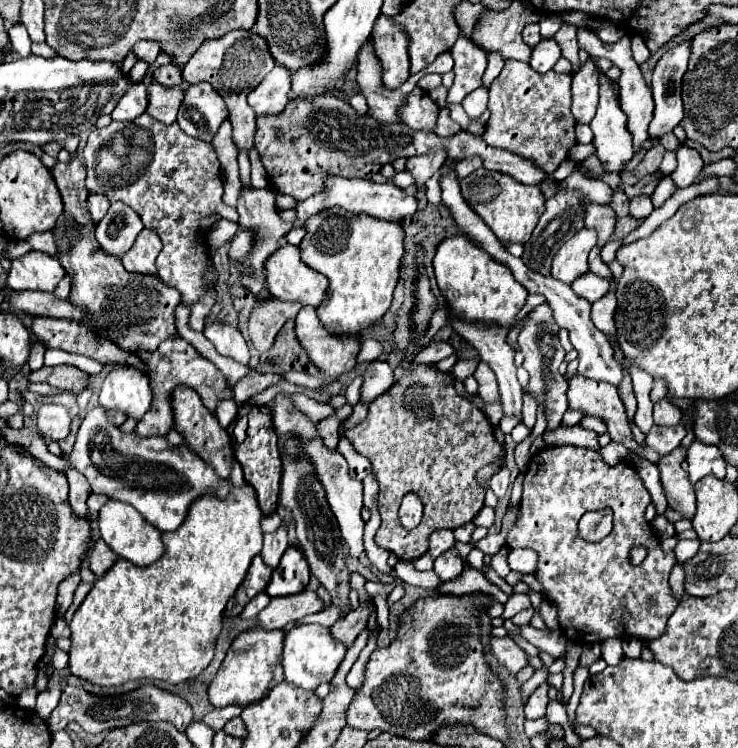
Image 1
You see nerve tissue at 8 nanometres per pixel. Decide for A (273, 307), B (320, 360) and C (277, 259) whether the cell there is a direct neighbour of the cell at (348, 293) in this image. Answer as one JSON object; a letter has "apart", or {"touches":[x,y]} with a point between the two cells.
{"A":"apart","B":{"touches":[331,332]},"C":{"touches":[318,272]}}

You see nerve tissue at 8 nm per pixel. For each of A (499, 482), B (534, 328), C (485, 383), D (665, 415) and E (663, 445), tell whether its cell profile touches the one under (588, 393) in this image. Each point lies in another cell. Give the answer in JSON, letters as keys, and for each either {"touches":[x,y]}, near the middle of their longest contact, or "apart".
{"A":"apart","B":{"touches":[566,394]},"C":"apart","D":"apart","E":{"touches":[654,449]}}

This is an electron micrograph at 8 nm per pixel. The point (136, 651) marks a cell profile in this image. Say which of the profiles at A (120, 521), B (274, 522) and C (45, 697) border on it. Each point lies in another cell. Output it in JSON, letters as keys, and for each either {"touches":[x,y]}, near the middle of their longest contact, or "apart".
{"A":{"touches":[149,564]},"B":{"touches":[260,524]},"C":"apart"}

